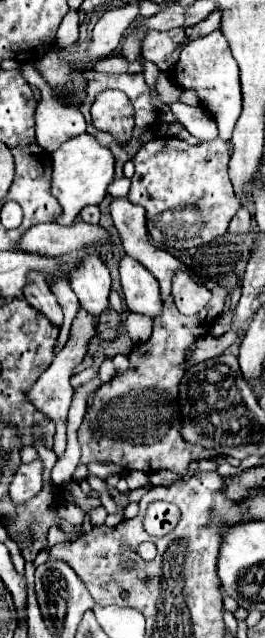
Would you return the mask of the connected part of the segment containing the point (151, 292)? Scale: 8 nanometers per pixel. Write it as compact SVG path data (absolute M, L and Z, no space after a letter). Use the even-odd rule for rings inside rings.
M131 257L121 259L119 271L121 271L121 285L127 309L131 313L147 315L149 319L159 317L163 301L159 295L157 279Z

